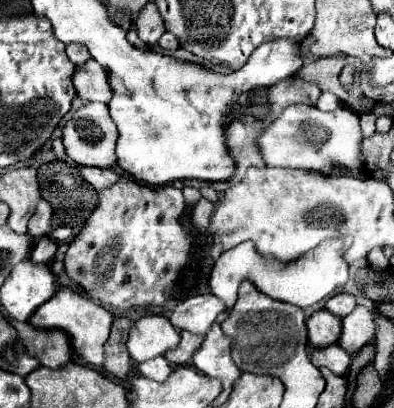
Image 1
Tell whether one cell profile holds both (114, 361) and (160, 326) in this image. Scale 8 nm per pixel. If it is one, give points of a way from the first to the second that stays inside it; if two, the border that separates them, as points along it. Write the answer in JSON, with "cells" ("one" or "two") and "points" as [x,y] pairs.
{"cells":"two","points":[[134,364],[131,356],[129,356],[129,351],[126,343],[128,340],[130,329],[133,328],[135,322]]}

